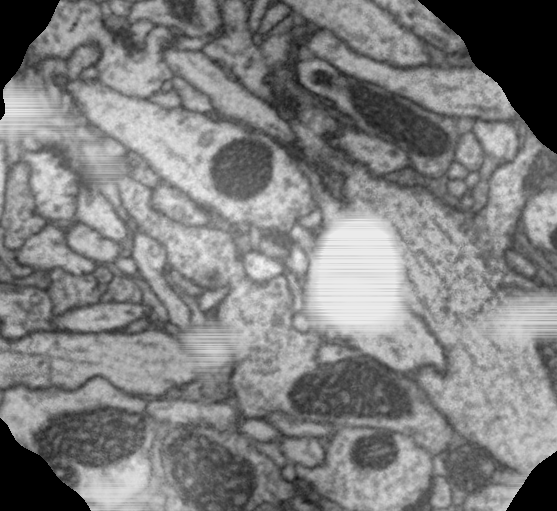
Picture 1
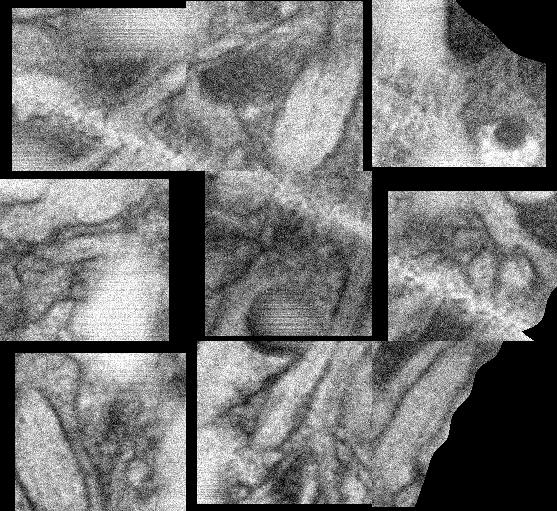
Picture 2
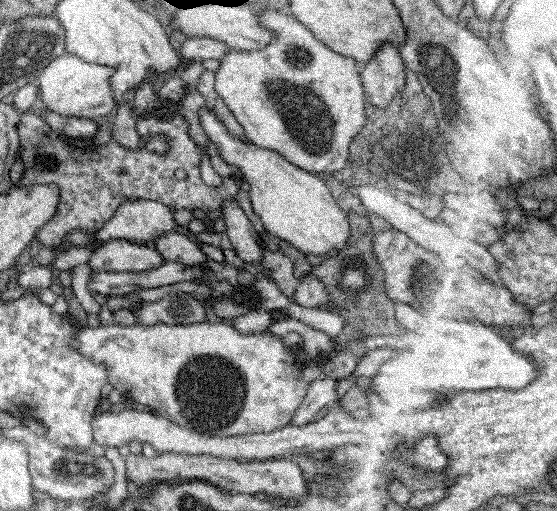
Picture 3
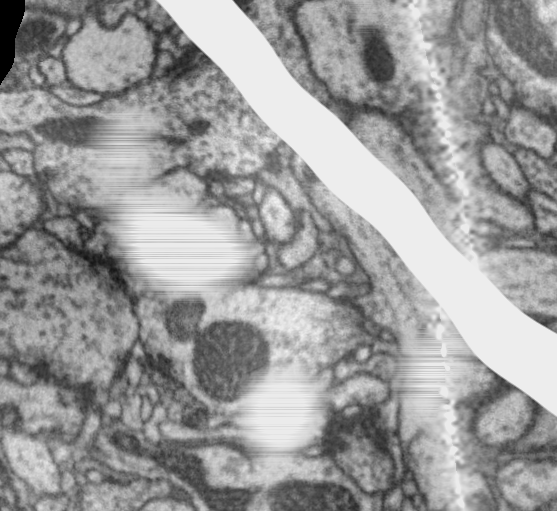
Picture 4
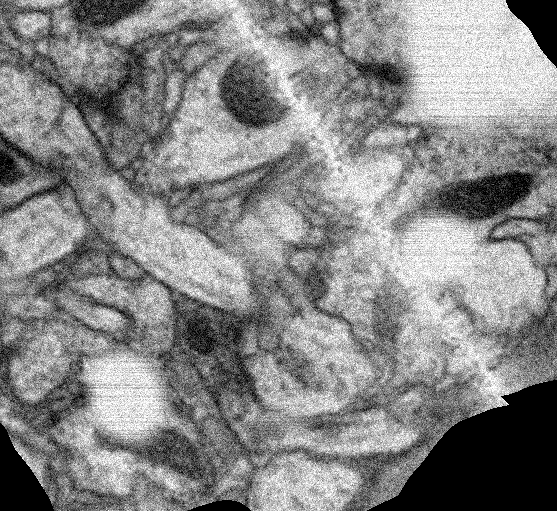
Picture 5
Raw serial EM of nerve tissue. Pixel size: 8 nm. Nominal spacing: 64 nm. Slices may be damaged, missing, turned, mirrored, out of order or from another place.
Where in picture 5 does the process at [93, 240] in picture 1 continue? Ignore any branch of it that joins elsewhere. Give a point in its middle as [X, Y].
[326, 186]

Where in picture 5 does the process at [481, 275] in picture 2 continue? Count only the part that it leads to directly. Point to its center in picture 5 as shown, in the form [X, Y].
[28, 26]

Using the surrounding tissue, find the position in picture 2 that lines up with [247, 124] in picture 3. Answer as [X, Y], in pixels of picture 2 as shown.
[16, 196]

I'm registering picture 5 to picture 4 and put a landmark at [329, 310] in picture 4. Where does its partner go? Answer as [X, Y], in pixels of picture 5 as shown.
[199, 171]

